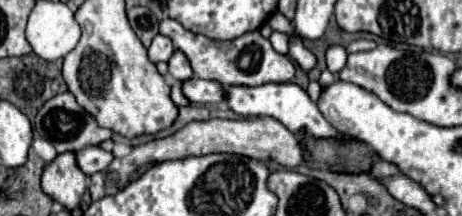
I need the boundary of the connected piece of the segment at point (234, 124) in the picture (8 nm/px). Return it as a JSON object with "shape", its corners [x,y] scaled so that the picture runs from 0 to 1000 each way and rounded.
{"shape":[[[554,546],[554,556],[446,556],[446,565],[411,565],[390,611],[364,639],[346,639],[307,676],[294,676],[286,713],[268,731],[247,731],[238,769],[221,796],[195,815],[195,898],[199,926],[216,926],[225,907],[251,898],[273,870],[290,824],[303,824],[325,769],[355,741],[394,741],[407,722],[446,722],[446,713],[515,713],[545,741],[580,741],[606,759],[615,778],[641,778],[662,759],[658,667],[593,546]]]}

